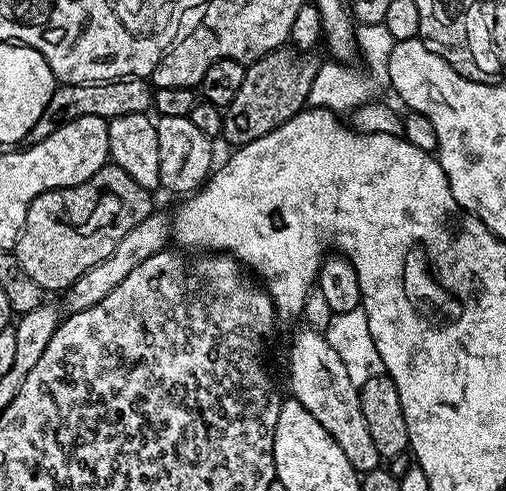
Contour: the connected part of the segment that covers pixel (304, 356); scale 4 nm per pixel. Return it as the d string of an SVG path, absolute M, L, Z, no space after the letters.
M303 330L292 340L292 353L288 356L288 380L292 383L291 395L322 425L322 430L338 442L342 454L350 458L357 474L381 467L382 458L370 438L366 418L362 414L359 387L350 382L346 367L338 353L330 346L325 333Z

